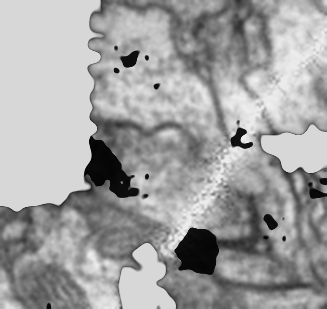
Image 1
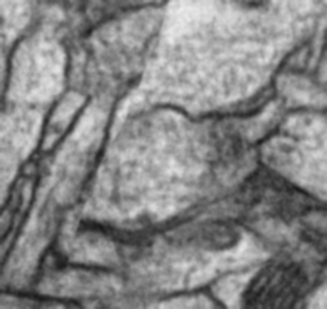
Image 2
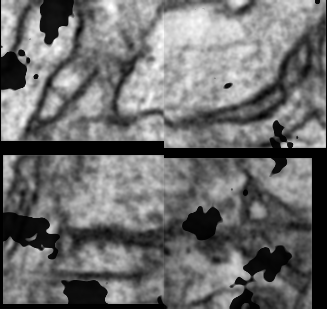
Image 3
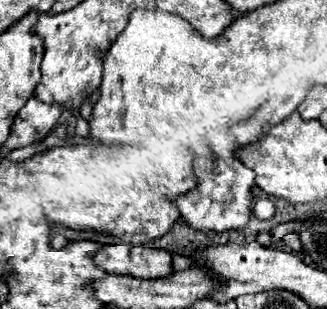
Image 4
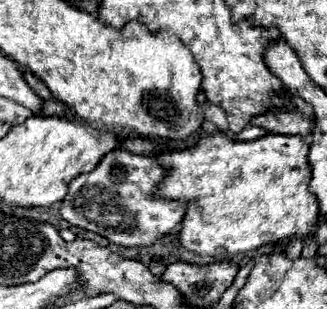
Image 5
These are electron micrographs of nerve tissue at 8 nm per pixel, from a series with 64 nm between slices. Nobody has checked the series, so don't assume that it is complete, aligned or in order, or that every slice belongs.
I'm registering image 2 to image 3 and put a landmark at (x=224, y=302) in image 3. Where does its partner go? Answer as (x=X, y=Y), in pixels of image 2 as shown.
(x=231, y=284)

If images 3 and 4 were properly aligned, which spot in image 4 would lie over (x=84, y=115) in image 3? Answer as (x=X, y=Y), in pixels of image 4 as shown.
(x=57, y=144)

